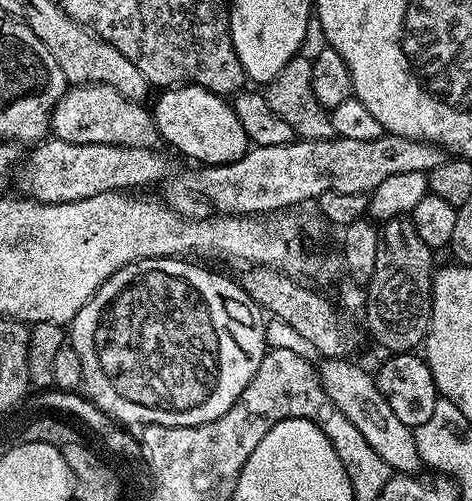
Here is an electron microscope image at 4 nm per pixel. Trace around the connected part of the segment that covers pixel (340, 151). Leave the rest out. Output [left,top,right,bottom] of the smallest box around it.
[159,134,446,220]

